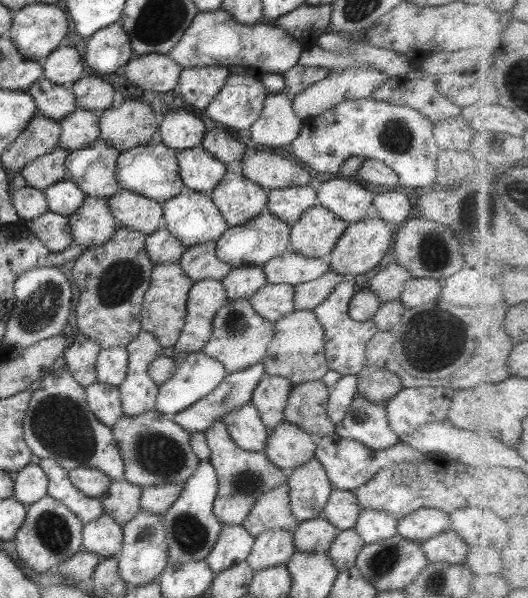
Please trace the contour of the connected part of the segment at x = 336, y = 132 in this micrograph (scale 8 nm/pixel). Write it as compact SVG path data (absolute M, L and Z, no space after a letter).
M368 99L340 102L318 116L301 119L298 137L288 148L295 160L324 174L339 171L340 165L356 155L383 162L397 176L398 186L431 186L436 176L436 157L440 150L431 134L432 124L423 115L405 105L392 105Z

